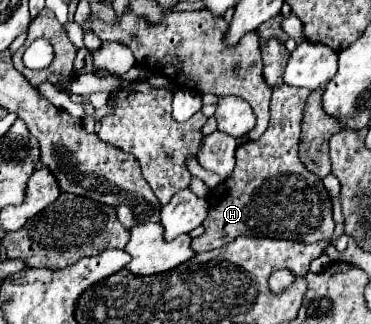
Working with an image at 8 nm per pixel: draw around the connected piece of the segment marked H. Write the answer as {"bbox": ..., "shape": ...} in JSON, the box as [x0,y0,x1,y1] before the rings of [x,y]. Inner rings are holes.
{"bbox":[193,87,335,253],"shape":[[[273,87],[267,131],[259,139],[237,147],[237,167],[233,175],[207,195],[211,209],[205,219],[205,233],[193,239],[197,253],[223,247],[241,235],[299,243],[331,241],[335,231],[331,193],[299,159],[299,133],[307,95],[309,91],[301,87]]]}

